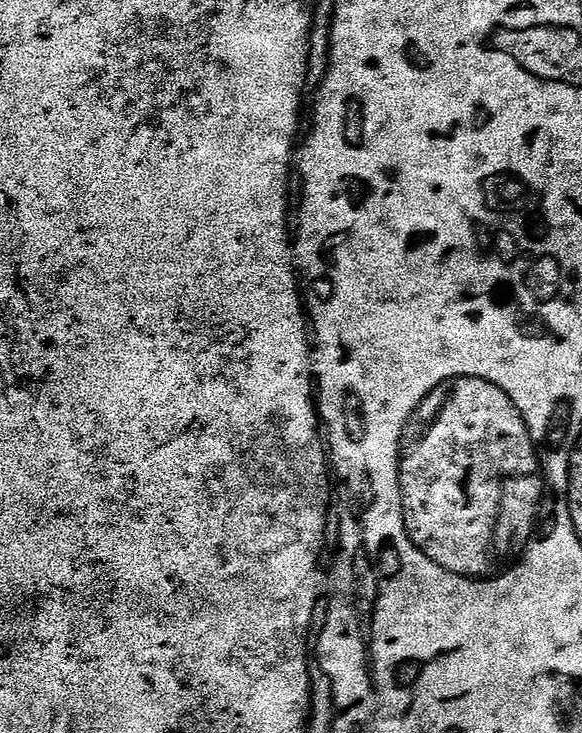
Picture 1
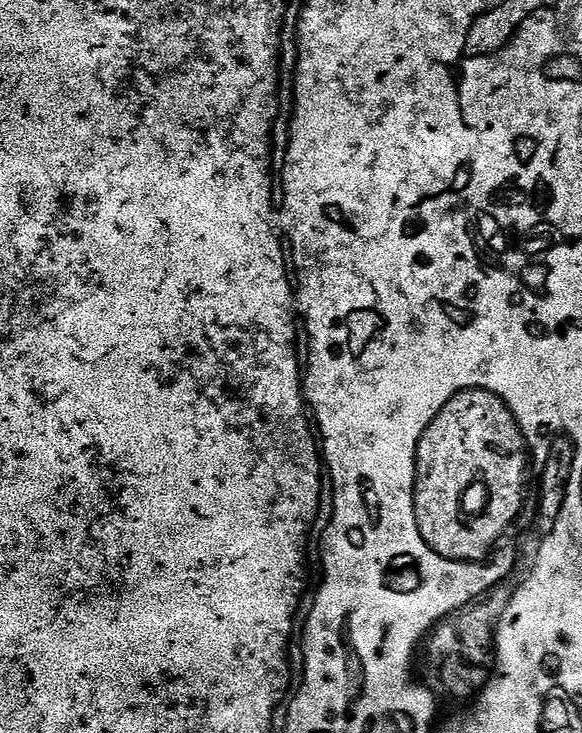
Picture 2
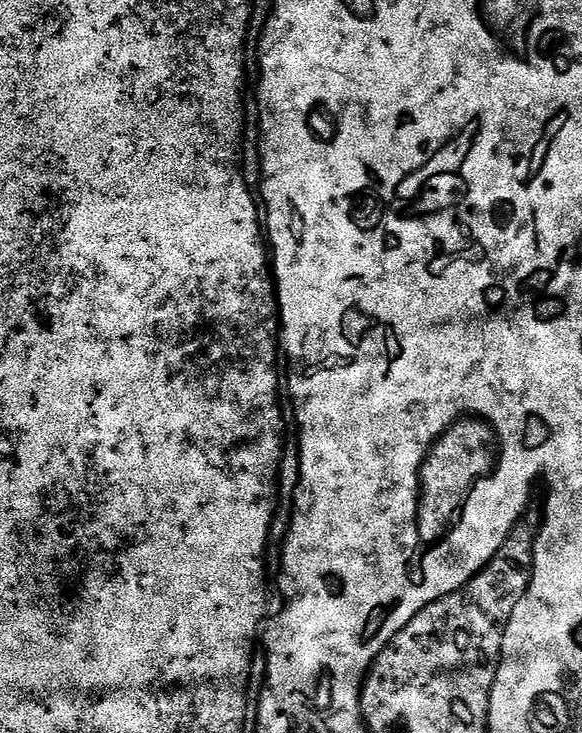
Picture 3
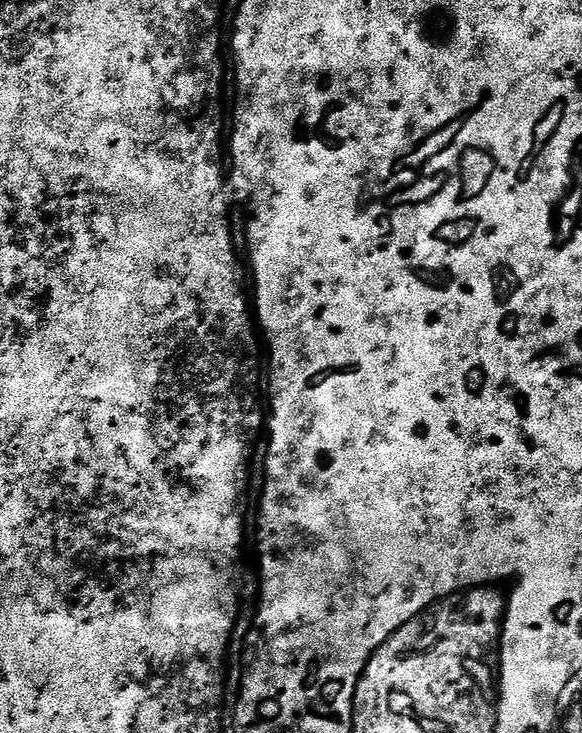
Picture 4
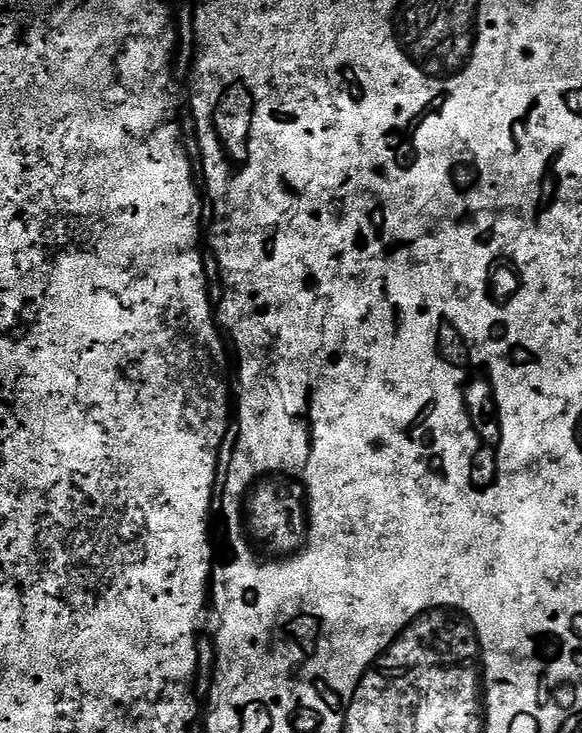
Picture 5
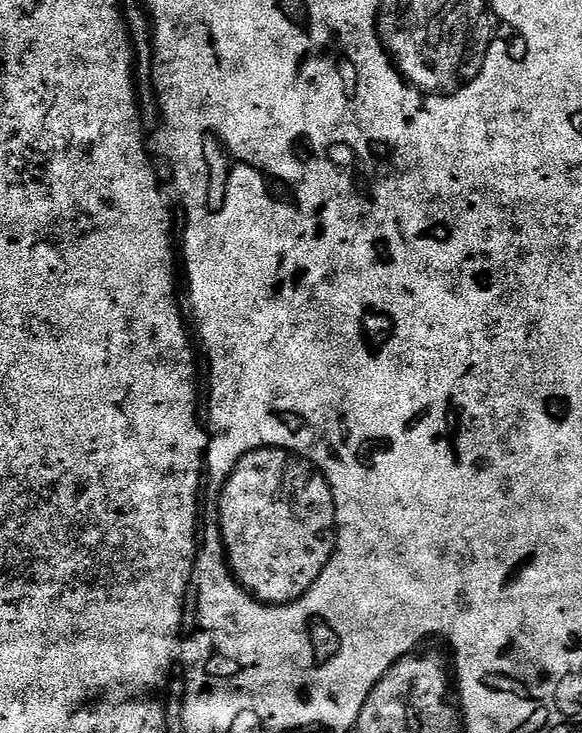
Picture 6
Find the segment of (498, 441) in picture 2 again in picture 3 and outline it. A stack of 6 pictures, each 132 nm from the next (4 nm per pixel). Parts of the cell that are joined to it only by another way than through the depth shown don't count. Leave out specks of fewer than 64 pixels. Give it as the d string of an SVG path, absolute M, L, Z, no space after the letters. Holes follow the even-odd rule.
M460 424L460 428L452 428L452 432L444 436L444 444L436 448L436 456L424 460L420 467L420 505L416 515L421 545L438 542L444 524L448 524L448 516L452 516L452 508L460 504L460 496L464 496L464 488L468 488L468 480L472 480L476 472L484 472L488 464L492 464L492 436L488 436L488 428L480 428L480 424Z

